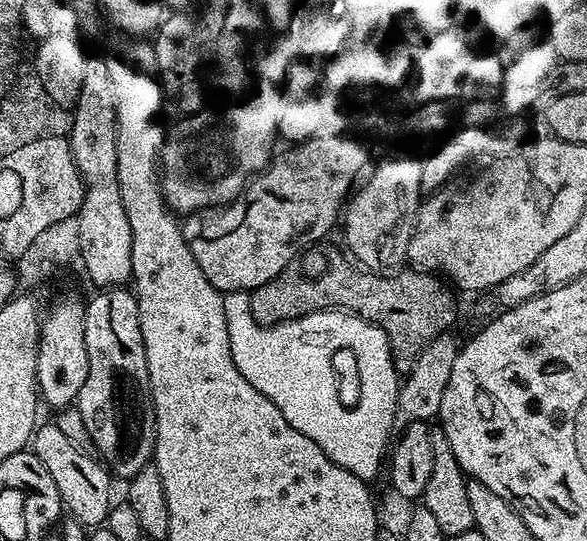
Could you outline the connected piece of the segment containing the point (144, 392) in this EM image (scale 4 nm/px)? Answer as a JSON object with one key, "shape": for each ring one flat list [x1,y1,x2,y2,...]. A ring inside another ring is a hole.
{"shape":[[128,288,101,289,92,299,87,299,84,319,86,320,89,376,82,385,74,406,75,409,80,410,82,422,86,424,86,430,95,446,95,453,99,455,104,465,117,479,130,480,143,466,153,461,156,449,156,413,146,368,146,348,142,344,142,328,136,295]]}

